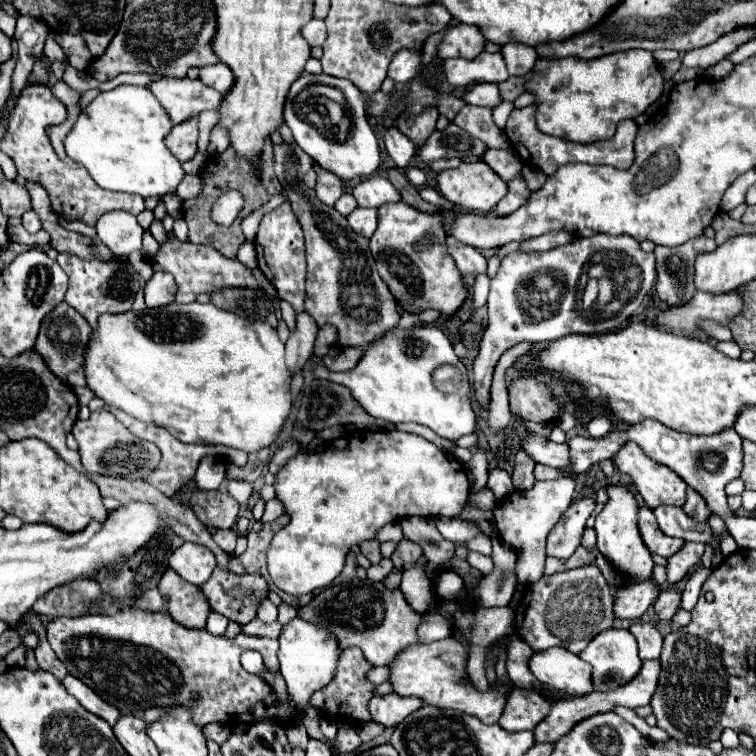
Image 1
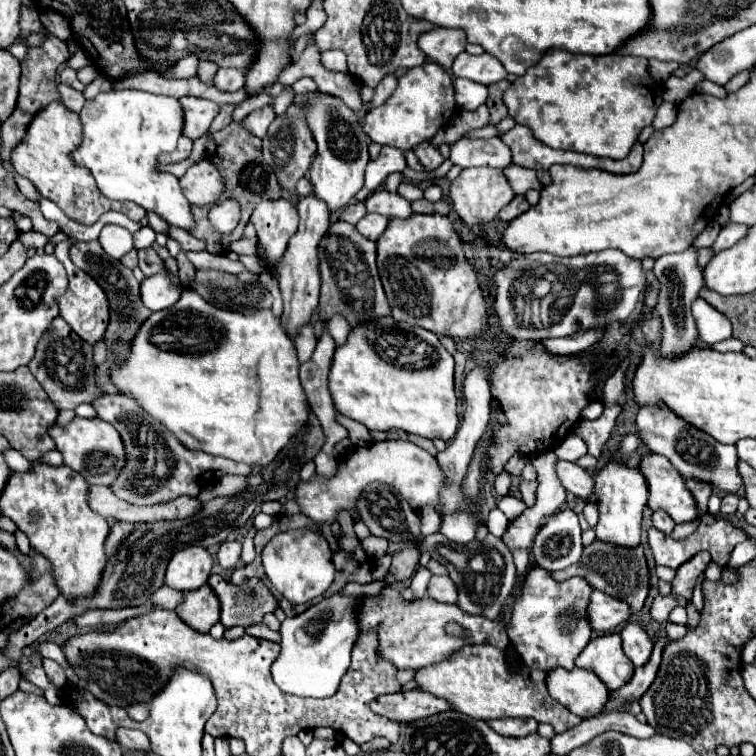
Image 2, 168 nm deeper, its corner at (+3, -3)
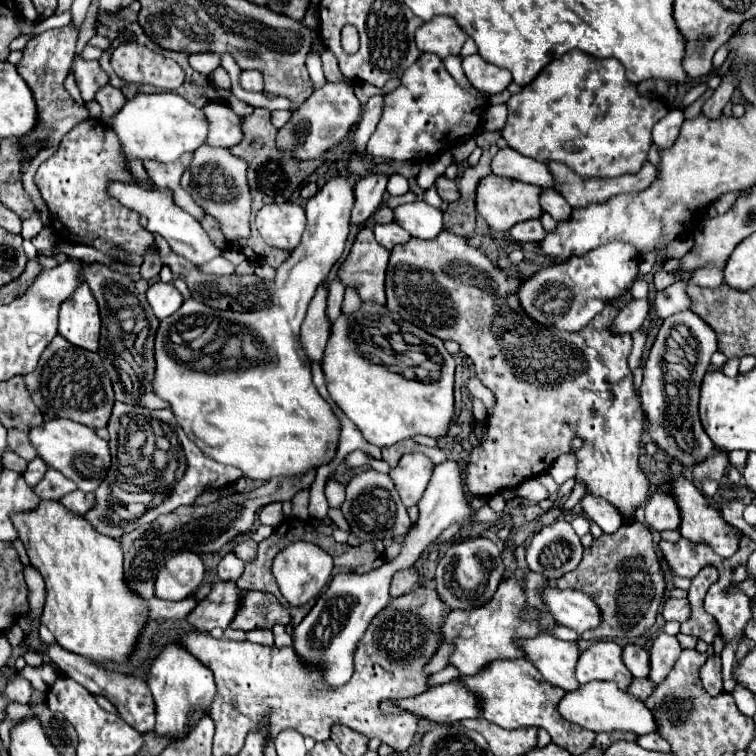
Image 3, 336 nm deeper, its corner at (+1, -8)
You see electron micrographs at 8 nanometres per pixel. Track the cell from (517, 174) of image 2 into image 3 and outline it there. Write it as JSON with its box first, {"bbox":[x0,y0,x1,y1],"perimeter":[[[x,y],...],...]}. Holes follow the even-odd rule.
{"bbox":[541,188,571,222],"perimeter":[[[541,188],[541,206],[545,208],[547,214],[551,214],[557,222],[567,220],[571,214],[571,206],[565,202],[565,198],[557,192],[551,192],[547,188]]]}

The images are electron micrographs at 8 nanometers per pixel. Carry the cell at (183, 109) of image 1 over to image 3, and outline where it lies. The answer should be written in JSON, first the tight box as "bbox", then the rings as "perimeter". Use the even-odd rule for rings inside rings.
{"bbox":[203,102,241,148],"perimeter":[[[209,102],[203,112],[209,120],[209,146],[233,148],[237,142],[241,142],[241,118],[227,104]]]}

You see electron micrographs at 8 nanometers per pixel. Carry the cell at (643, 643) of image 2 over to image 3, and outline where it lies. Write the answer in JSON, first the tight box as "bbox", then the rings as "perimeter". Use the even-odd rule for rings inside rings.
{"bbox":[623,644,649,678],"perimeter":[[[637,644],[623,648],[623,662],[635,678],[647,678],[649,674],[649,652]]]}

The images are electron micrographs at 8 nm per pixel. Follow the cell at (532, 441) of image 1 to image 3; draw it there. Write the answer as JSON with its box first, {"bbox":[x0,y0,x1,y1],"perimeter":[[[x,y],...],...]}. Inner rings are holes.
{"bbox":[581,494,623,534],"perimeter":[[[585,494],[585,496],[581,498],[581,506],[583,506],[583,512],[589,516],[589,520],[593,520],[595,524],[599,524],[599,528],[601,528],[605,534],[617,532],[619,526],[623,524],[621,512],[617,512],[617,508],[611,506],[611,504],[609,504],[607,500],[603,500],[603,498]]]}

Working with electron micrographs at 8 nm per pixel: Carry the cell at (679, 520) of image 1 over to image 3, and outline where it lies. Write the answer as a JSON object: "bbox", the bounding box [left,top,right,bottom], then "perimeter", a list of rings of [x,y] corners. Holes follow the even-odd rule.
{"bbox":[645,490,681,532],"perimeter":[[[657,490],[653,496],[645,502],[645,522],[651,530],[663,532],[663,530],[679,530],[681,526],[681,512],[671,492]]]}

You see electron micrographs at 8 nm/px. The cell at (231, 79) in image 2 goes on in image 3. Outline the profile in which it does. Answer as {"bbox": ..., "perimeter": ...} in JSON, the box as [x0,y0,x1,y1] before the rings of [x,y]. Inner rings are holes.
{"bbox":[241,70,265,92],"perimeter":[[[245,70],[241,74],[241,86],[249,92],[265,92],[263,84],[265,84],[265,80],[259,70]]]}

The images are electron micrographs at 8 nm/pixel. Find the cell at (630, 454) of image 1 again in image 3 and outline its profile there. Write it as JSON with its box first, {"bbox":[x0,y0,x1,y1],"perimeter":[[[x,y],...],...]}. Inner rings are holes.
{"bbox":[673,478,743,558],"perimeter":[[[677,478],[673,482],[673,496],[681,508],[681,534],[691,540],[691,542],[703,542],[709,544],[721,558],[729,558],[733,556],[733,552],[737,552],[739,548],[739,540],[743,536],[743,532],[739,532],[737,528],[725,524],[725,520],[721,518],[719,510],[715,508],[713,502],[709,502],[703,492],[699,492],[689,480],[685,478]]]}

